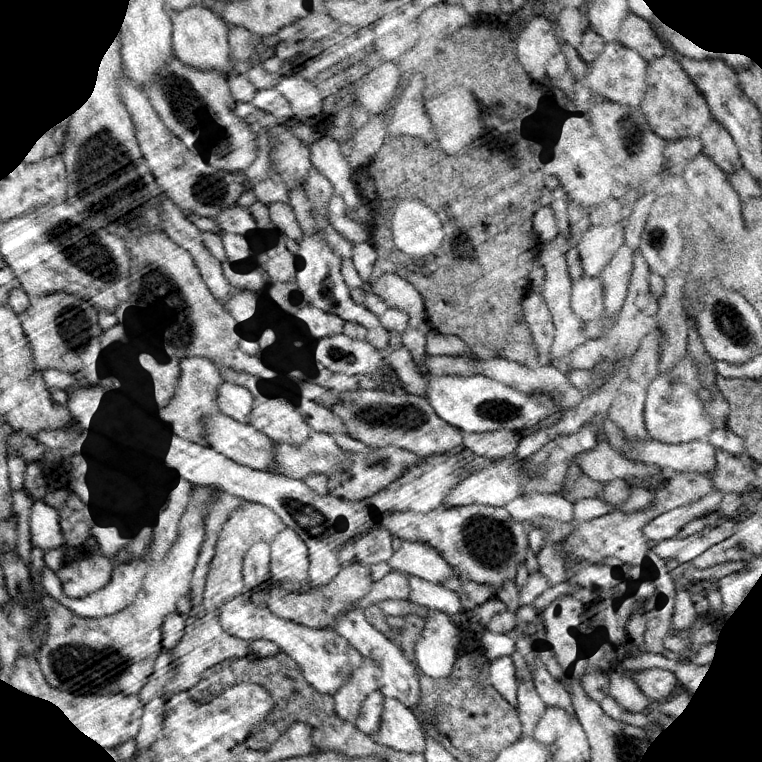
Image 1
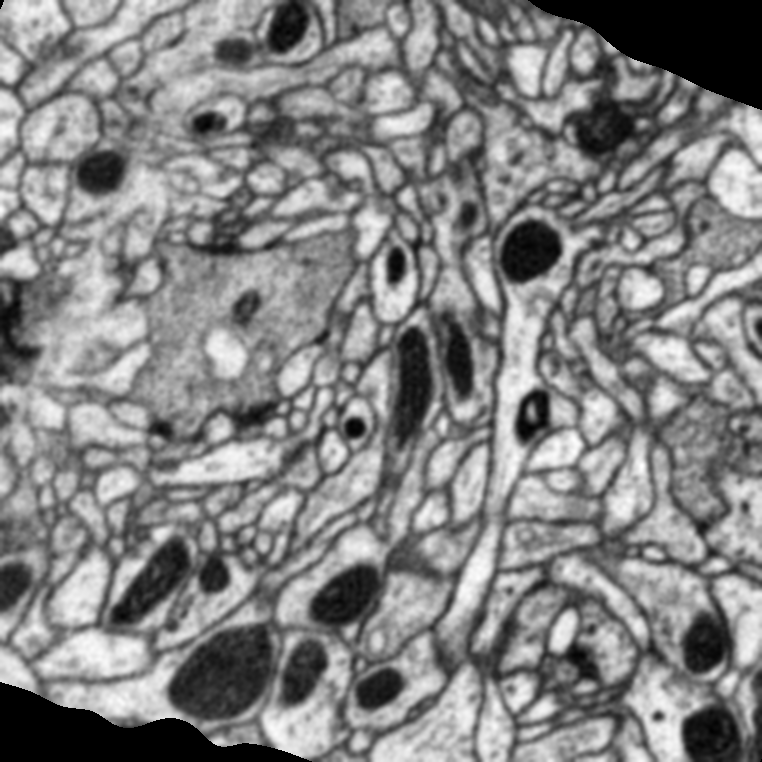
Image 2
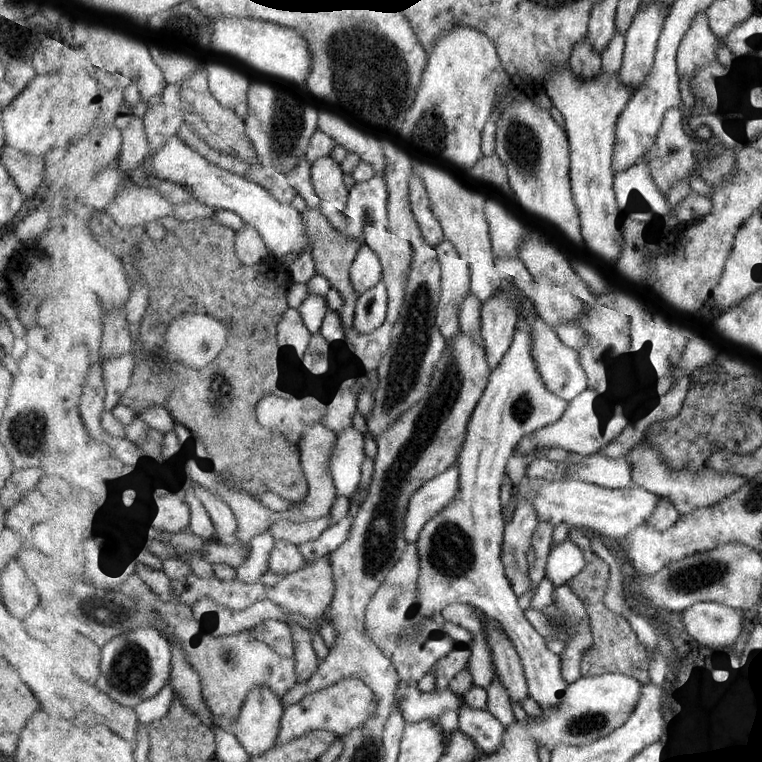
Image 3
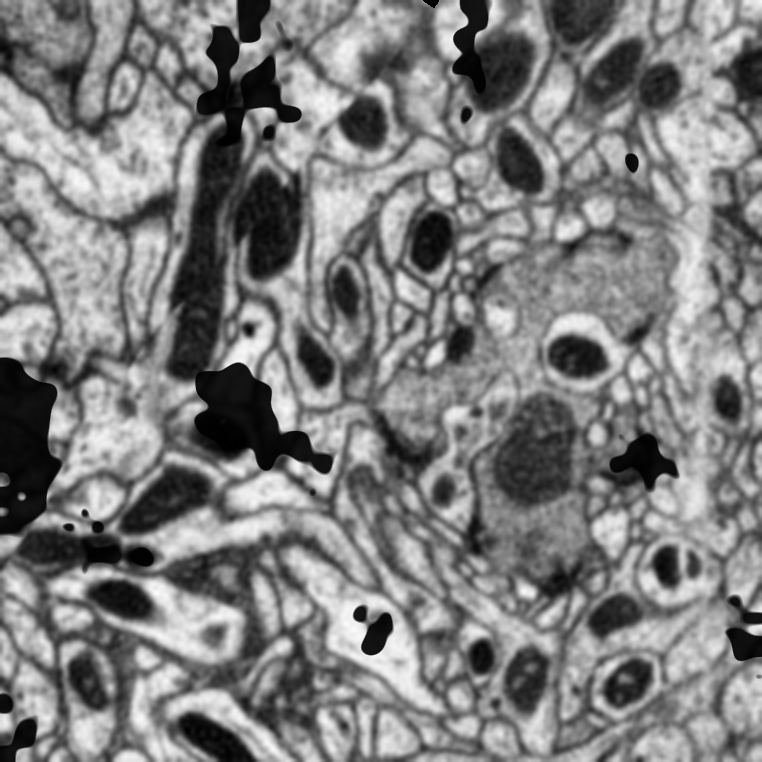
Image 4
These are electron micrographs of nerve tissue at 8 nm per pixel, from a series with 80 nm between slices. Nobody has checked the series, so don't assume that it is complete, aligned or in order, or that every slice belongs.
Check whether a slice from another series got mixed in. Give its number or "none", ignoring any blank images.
none

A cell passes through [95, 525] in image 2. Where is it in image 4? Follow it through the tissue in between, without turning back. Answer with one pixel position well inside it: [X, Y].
[612, 146]

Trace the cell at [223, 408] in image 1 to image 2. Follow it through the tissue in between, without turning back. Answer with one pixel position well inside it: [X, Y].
[434, 511]

